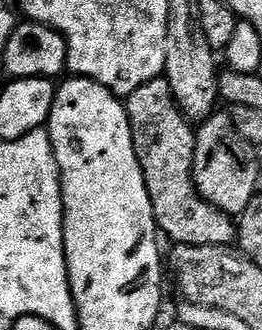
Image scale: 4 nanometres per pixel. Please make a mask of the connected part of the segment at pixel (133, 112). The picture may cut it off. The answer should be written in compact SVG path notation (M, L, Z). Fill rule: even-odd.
M161 76L142 84L142 88L127 95L126 109L132 125L134 148L146 180L146 192L150 192L157 231L165 239L173 238L171 241L178 246L231 247L238 238L237 223L202 200L192 182L196 130L178 108L168 79Z

